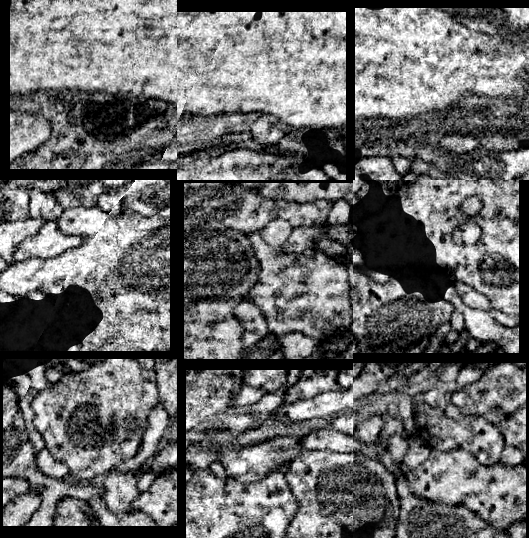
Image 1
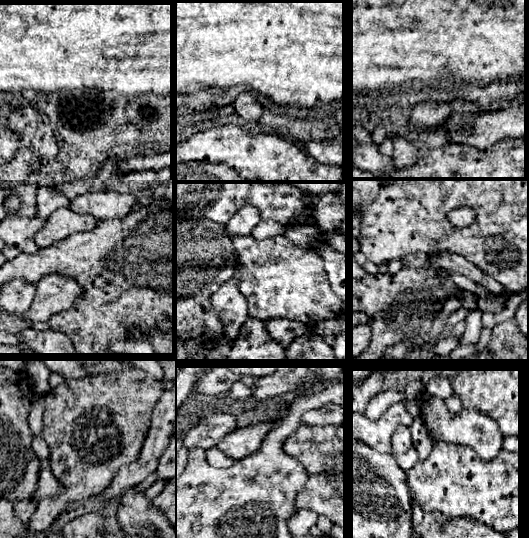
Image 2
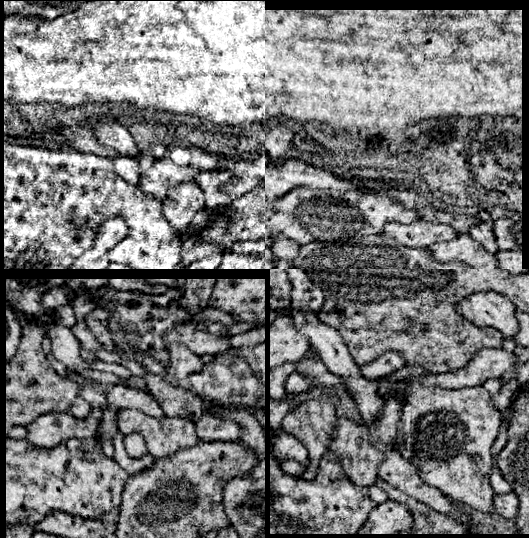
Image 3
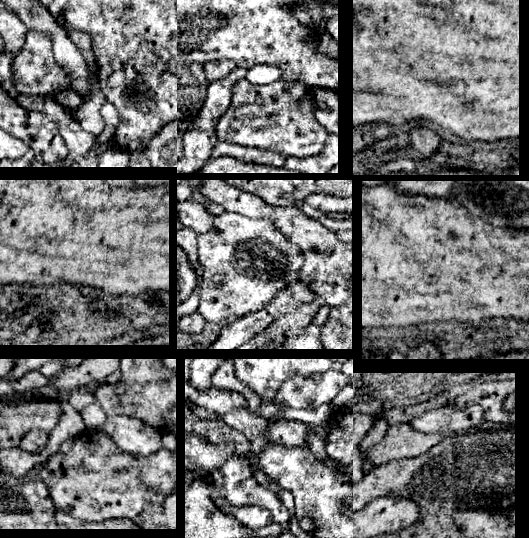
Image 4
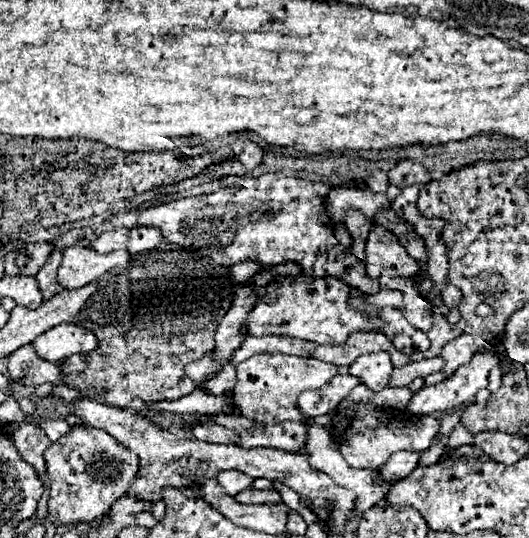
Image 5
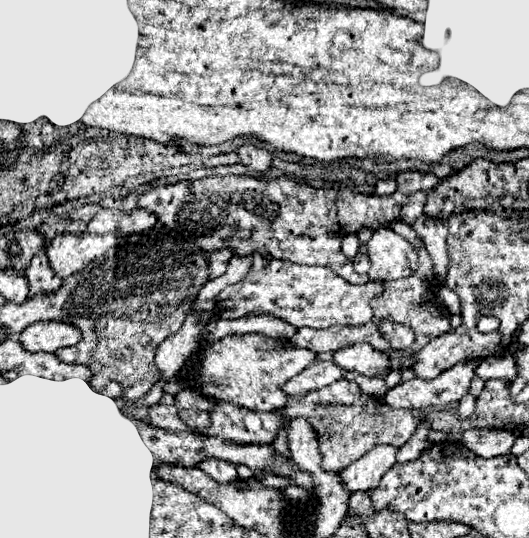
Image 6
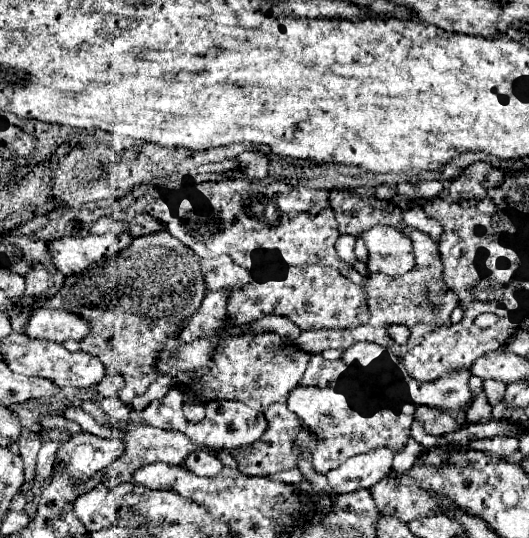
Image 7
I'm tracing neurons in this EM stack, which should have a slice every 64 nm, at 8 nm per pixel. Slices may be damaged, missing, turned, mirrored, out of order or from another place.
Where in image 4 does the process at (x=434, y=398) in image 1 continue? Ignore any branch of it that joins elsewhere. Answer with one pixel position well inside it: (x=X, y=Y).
(x=79, y=397)

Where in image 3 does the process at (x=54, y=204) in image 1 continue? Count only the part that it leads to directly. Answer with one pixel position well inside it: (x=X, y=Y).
(x=483, y=233)

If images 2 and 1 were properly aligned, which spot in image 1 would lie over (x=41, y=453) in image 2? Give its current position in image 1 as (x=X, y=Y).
(x=33, y=436)

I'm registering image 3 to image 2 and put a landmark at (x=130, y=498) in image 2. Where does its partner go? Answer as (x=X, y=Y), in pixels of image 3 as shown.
(x=402, y=501)

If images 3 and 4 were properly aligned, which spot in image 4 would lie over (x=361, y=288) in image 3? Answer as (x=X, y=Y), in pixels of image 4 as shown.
(x=509, y=496)

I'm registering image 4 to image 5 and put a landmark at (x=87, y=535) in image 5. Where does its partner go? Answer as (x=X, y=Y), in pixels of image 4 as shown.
(x=245, y=326)

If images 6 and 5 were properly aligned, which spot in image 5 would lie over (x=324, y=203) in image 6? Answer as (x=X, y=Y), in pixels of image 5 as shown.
(x=314, y=200)

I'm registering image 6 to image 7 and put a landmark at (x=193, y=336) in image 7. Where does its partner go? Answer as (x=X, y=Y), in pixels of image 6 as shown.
(x=180, y=334)

